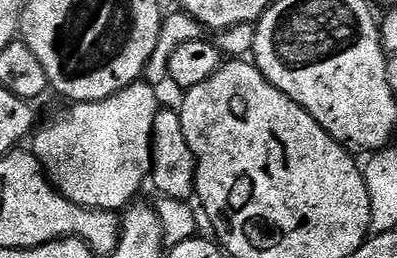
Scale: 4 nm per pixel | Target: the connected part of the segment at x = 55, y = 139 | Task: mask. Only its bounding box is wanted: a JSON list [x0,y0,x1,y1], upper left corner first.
[31,80,162,212]

